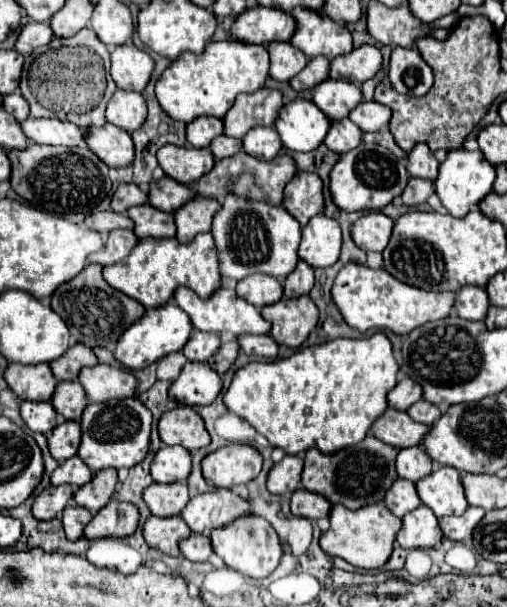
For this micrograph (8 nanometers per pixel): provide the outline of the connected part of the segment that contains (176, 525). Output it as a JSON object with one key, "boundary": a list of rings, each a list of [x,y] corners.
{"boundary":[[[151,516],[145,526],[143,526],[143,536],[145,536],[145,542],[167,554],[167,556],[181,556],[181,550],[179,550],[179,542],[183,538],[189,538],[191,530],[189,526],[183,522],[181,516],[171,516],[171,518],[157,518],[157,516]]]}

